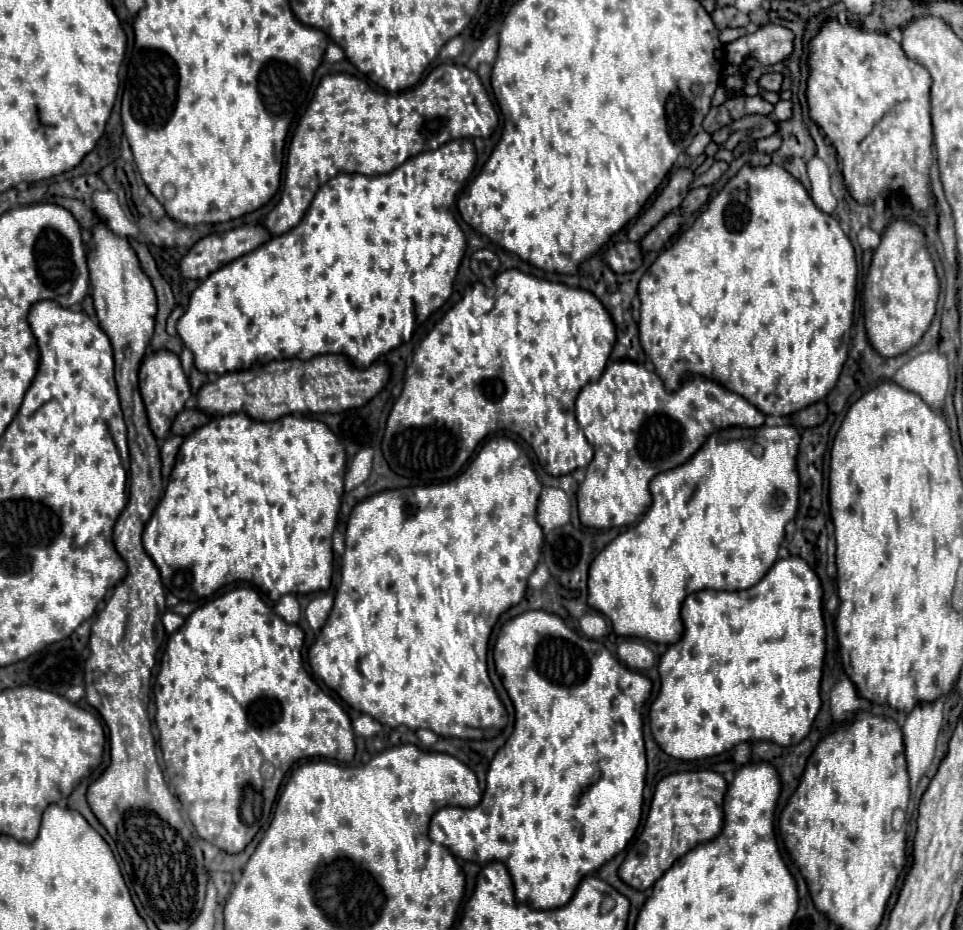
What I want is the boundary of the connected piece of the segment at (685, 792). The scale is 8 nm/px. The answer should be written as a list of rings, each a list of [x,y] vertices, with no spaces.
[[[712,770],[678,772],[662,778],[656,786],[650,812],[642,834],[630,846],[624,862],[618,868],[622,882],[636,890],[648,890],[680,856],[700,842],[712,840],[722,830],[724,790],[726,780]]]

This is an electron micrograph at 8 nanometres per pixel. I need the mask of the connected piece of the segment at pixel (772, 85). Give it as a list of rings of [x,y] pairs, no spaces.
[[[776,72],[762,74],[762,76],[758,78],[758,86],[760,86],[762,90],[778,92],[778,90],[780,90],[780,84],[782,84],[782,74],[776,74]]]

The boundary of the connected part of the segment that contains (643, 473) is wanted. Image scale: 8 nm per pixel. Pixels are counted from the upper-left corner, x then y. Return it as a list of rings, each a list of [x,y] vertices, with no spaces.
[[[624,360],[612,362],[600,380],[584,386],[576,400],[576,420],[586,440],[594,448],[594,458],[588,464],[586,478],[576,494],[580,522],[592,528],[616,528],[636,522],[638,516],[648,510],[652,504],[648,484],[656,474],[684,464],[700,448],[708,434],[728,426],[762,426],[764,414],[748,400],[730,390],[724,390],[724,386],[720,386],[716,380],[694,374],[688,374],[688,382],[684,382],[676,392],[666,392],[662,380],[654,372],[648,372],[642,364]]]

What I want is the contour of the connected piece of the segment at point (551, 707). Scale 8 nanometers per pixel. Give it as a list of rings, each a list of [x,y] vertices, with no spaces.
[[[528,610],[528,612],[518,614],[518,616],[514,616],[514,618],[510,618],[508,622],[502,624],[502,628],[498,632],[498,638],[496,638],[496,644],[494,644],[494,662],[496,662],[496,672],[502,678],[502,684],[504,684],[510,700],[514,702],[514,710],[516,710],[514,732],[506,740],[506,744],[496,752],[496,756],[494,756],[494,760],[490,764],[490,770],[488,770],[488,776],[486,776],[486,790],[484,790],[484,796],[482,796],[480,804],[474,806],[474,808],[454,808],[454,806],[440,808],[430,820],[430,838],[434,842],[444,844],[446,848],[450,848],[450,852],[454,856],[470,860],[470,862],[478,862],[478,864],[492,862],[492,860],[504,862],[510,876],[512,876],[514,892],[516,892],[516,898],[520,902],[524,902],[524,904],[528,904],[528,906],[532,906],[536,910],[560,908],[560,906],[570,902],[576,886],[580,884],[580,878],[584,878],[590,872],[596,872],[604,862],[608,862],[612,856],[622,852],[636,834],[636,828],[638,828],[641,819],[643,791],[647,773],[641,710],[644,702],[651,695],[652,681],[648,677],[626,668],[626,666],[622,666],[618,662],[618,658],[604,644],[600,644],[596,640],[590,640],[586,636],[580,636],[578,632],[568,628],[566,622],[560,616],[544,612],[544,610]]]

